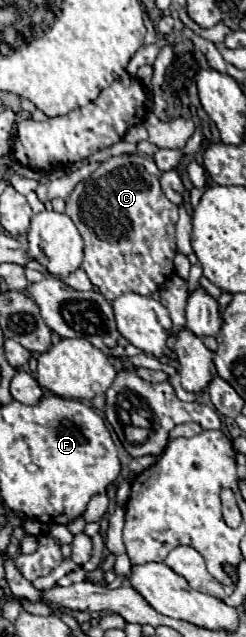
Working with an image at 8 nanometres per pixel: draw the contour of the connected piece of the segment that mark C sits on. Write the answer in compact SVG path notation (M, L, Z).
M146 153L110 157L102 161L100 167L86 181L80 181L66 199L64 213L74 221L84 239L82 269L86 271L92 285L98 287L108 301L114 301L124 293L152 295L174 273L172 265L176 255L174 225L178 221L178 207L172 201L168 201L168 197L162 193L160 175L162 171L156 167L154 159Z

